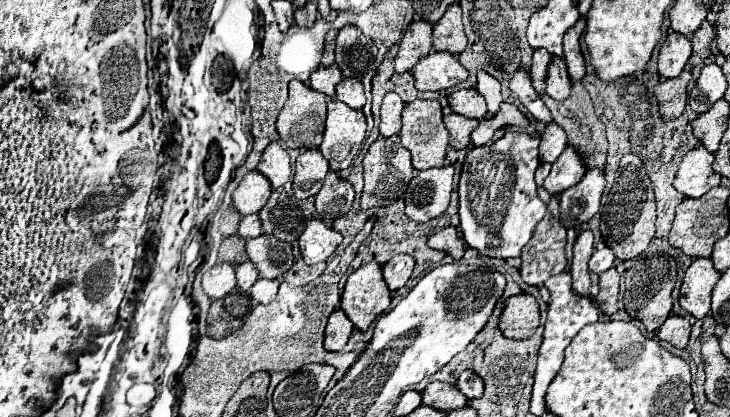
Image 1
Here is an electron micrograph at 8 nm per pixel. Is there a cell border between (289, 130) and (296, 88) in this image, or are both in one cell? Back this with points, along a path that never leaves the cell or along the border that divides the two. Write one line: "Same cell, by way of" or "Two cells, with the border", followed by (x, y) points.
Same cell, by way of (298, 113)

